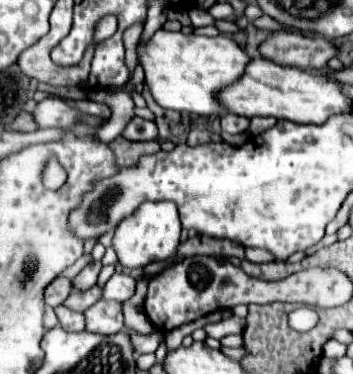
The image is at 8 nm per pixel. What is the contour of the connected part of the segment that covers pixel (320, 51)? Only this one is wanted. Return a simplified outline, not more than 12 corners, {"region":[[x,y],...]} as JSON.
{"region":[[273,33],[265,59],[301,71],[327,65],[337,53],[323,37]]}

